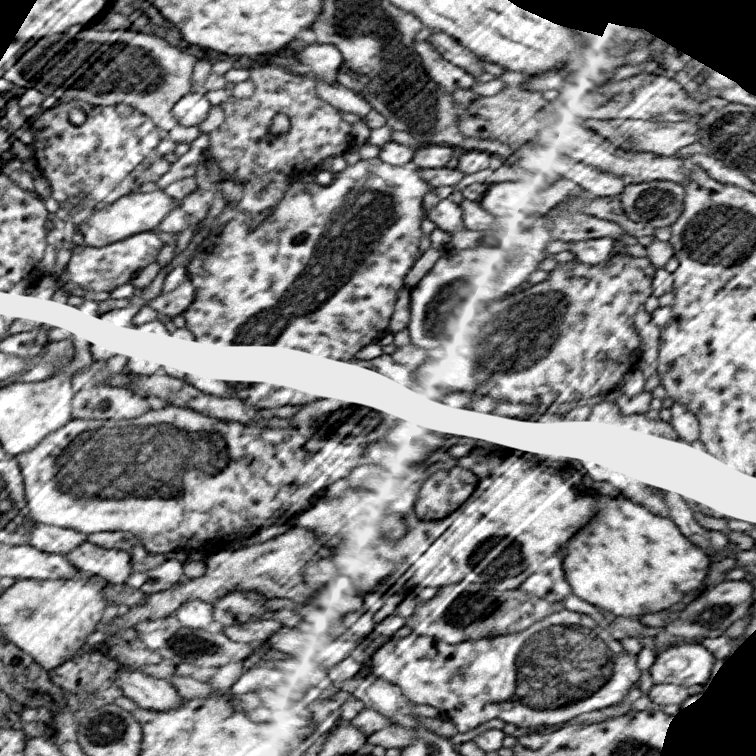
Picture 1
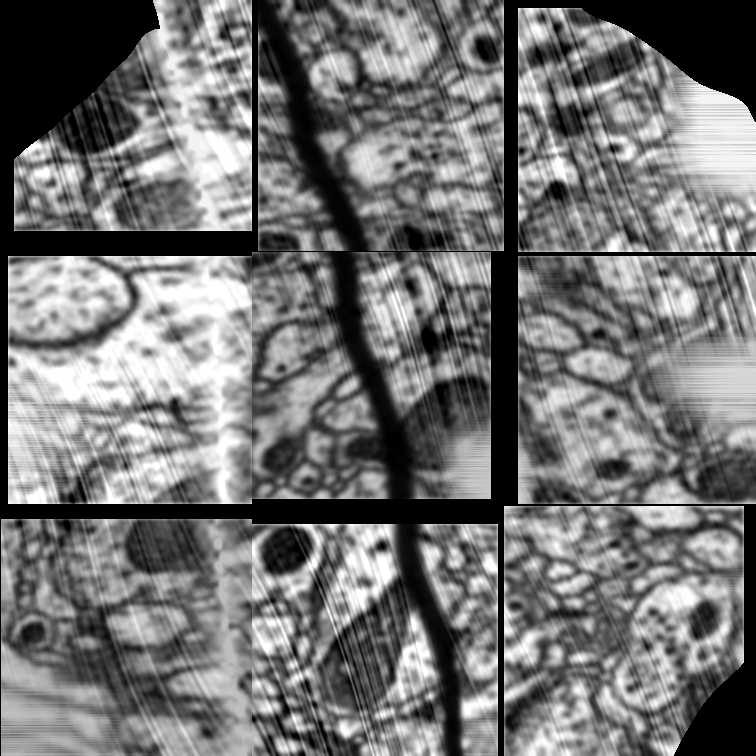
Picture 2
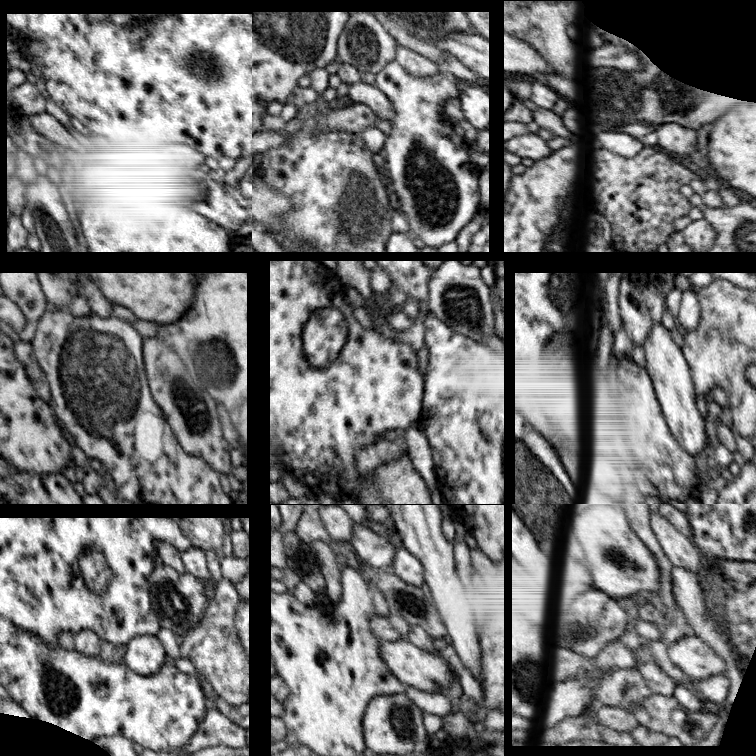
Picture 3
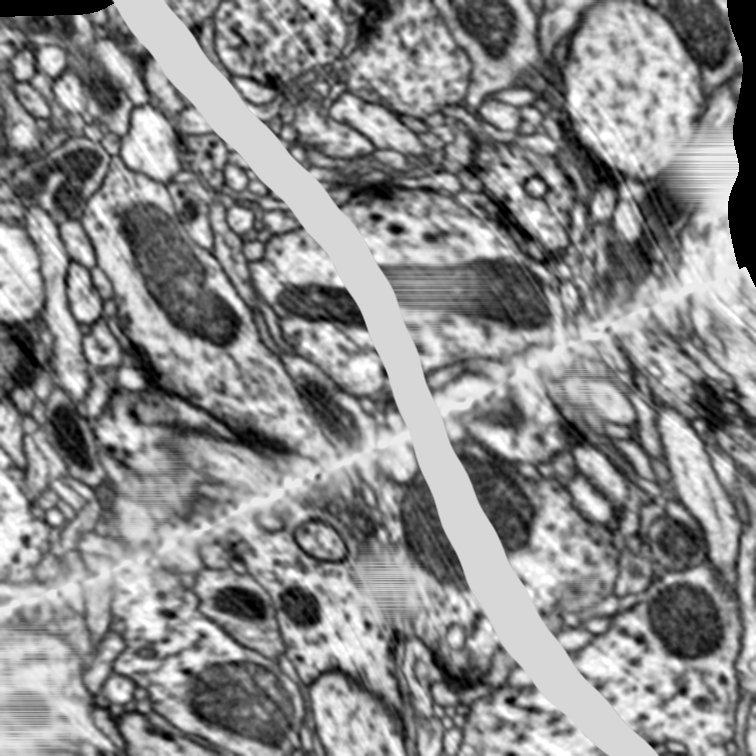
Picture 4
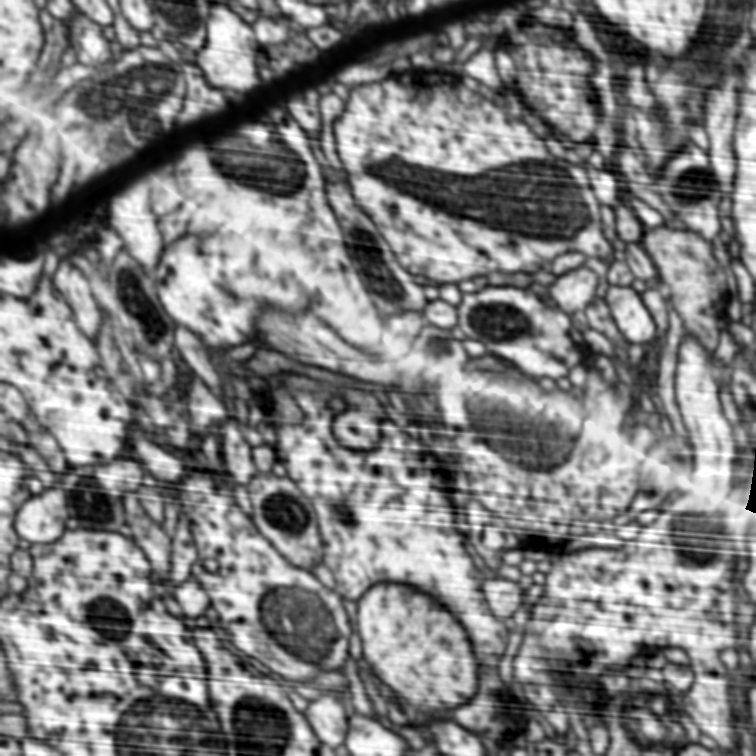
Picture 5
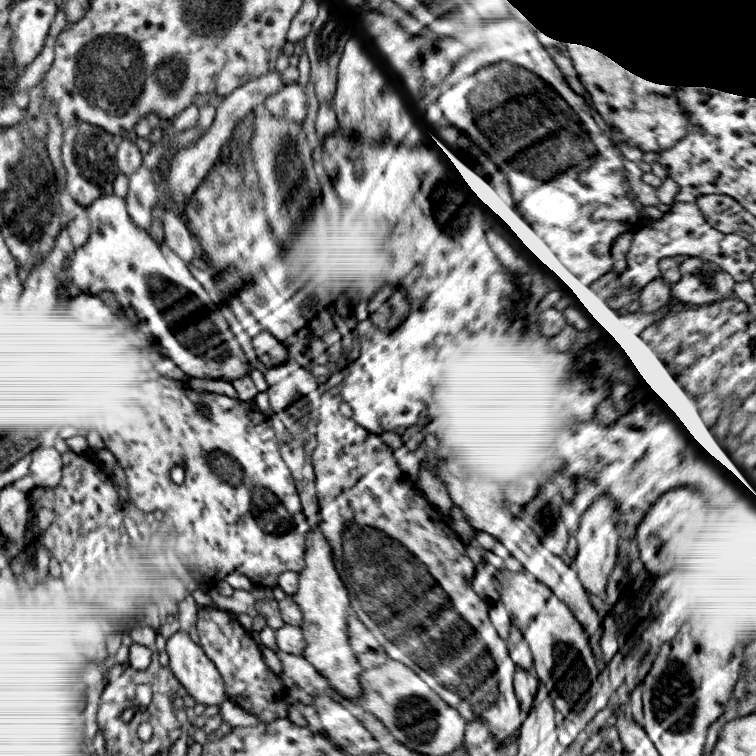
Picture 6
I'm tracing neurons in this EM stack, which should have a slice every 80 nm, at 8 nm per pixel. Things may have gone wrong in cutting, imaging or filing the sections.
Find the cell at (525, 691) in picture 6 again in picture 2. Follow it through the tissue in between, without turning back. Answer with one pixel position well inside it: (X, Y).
(604, 367)

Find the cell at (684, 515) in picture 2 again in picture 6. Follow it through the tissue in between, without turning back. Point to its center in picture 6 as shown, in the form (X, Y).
(423, 722)

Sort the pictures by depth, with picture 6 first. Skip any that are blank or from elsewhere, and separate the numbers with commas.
6, 3, 1, 4, 5, 2

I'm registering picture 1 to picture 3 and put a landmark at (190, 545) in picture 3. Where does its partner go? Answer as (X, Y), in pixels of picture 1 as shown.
(377, 715)

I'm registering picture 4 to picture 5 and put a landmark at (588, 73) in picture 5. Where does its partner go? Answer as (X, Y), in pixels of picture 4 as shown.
(563, 196)

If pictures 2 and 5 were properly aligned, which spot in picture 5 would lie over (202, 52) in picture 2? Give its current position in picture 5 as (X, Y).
(161, 673)

